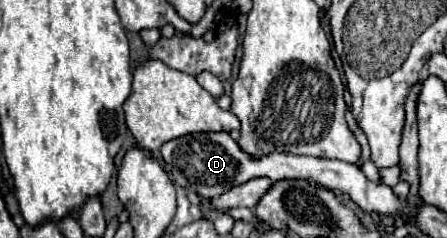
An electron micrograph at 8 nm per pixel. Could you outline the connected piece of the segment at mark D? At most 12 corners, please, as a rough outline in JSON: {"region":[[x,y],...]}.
{"region":[[228,131],[166,141],[174,183],[204,199],[254,177],[314,179],[366,213],[408,203],[350,163],[272,151],[252,157]]}

